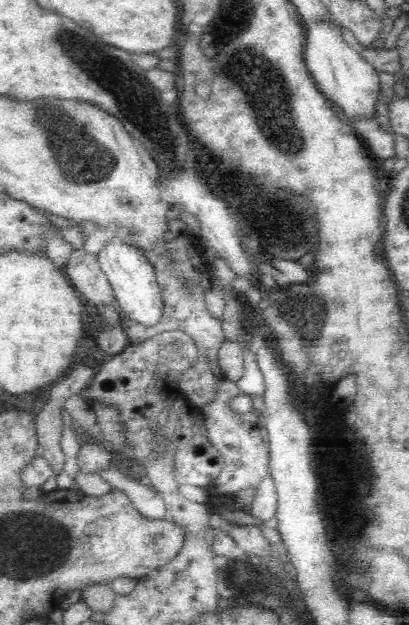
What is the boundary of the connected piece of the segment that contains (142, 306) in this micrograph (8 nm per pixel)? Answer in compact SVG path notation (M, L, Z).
M115 236L102 246L102 250L97 254L97 259L114 290L118 310L124 311L130 320L144 325L153 325L158 322L162 314L163 299L156 278L155 266L144 253L144 249Z

